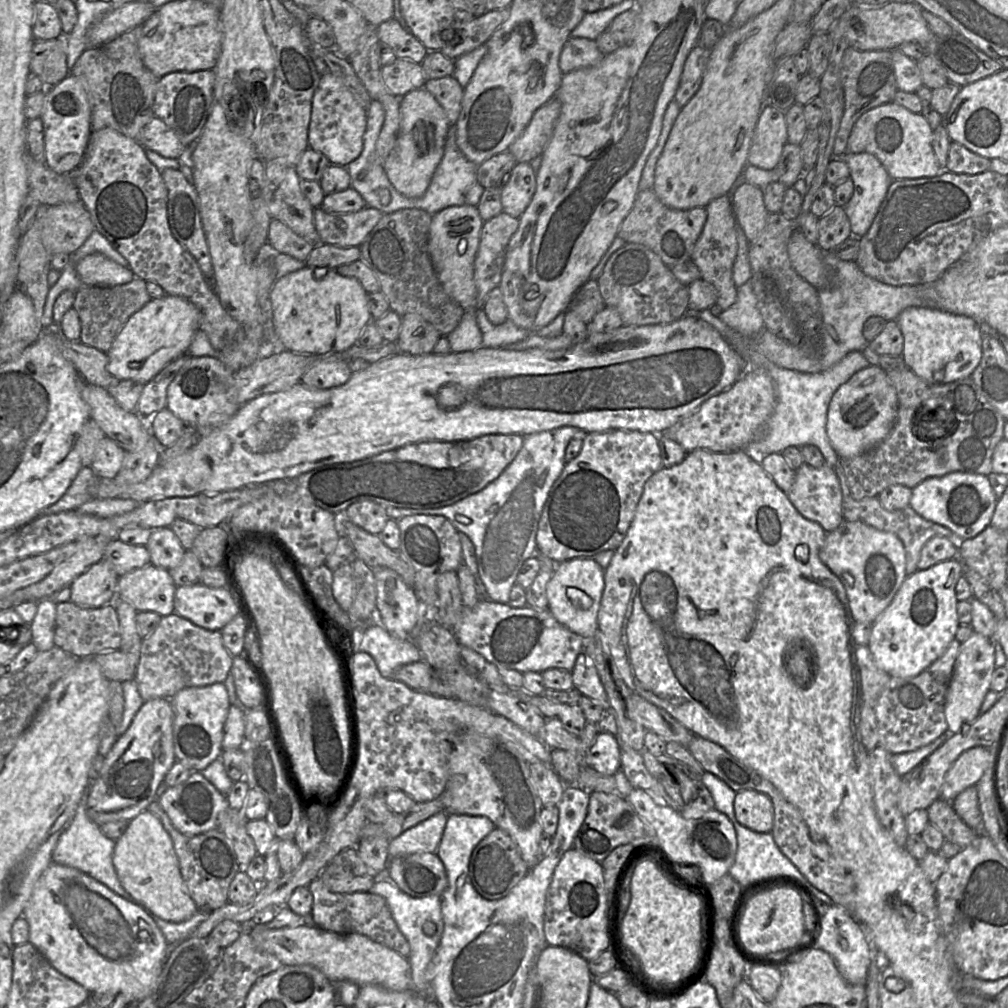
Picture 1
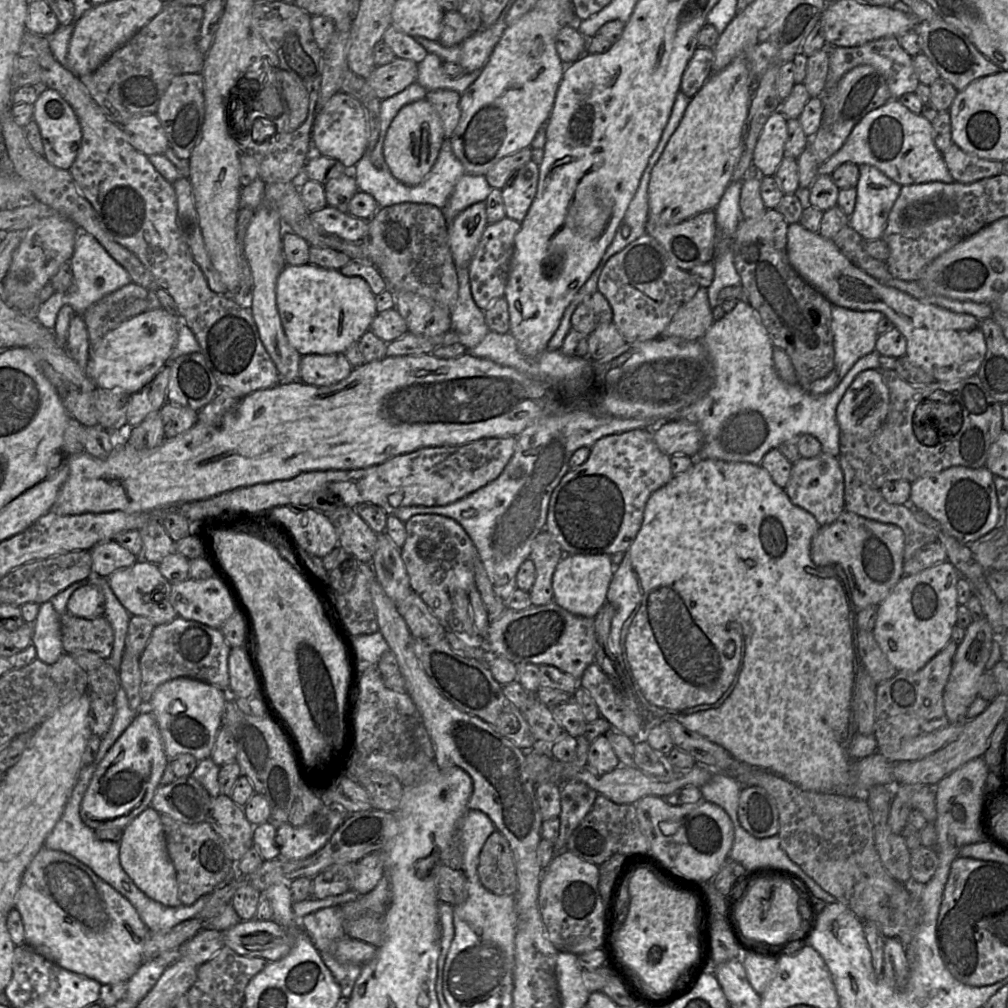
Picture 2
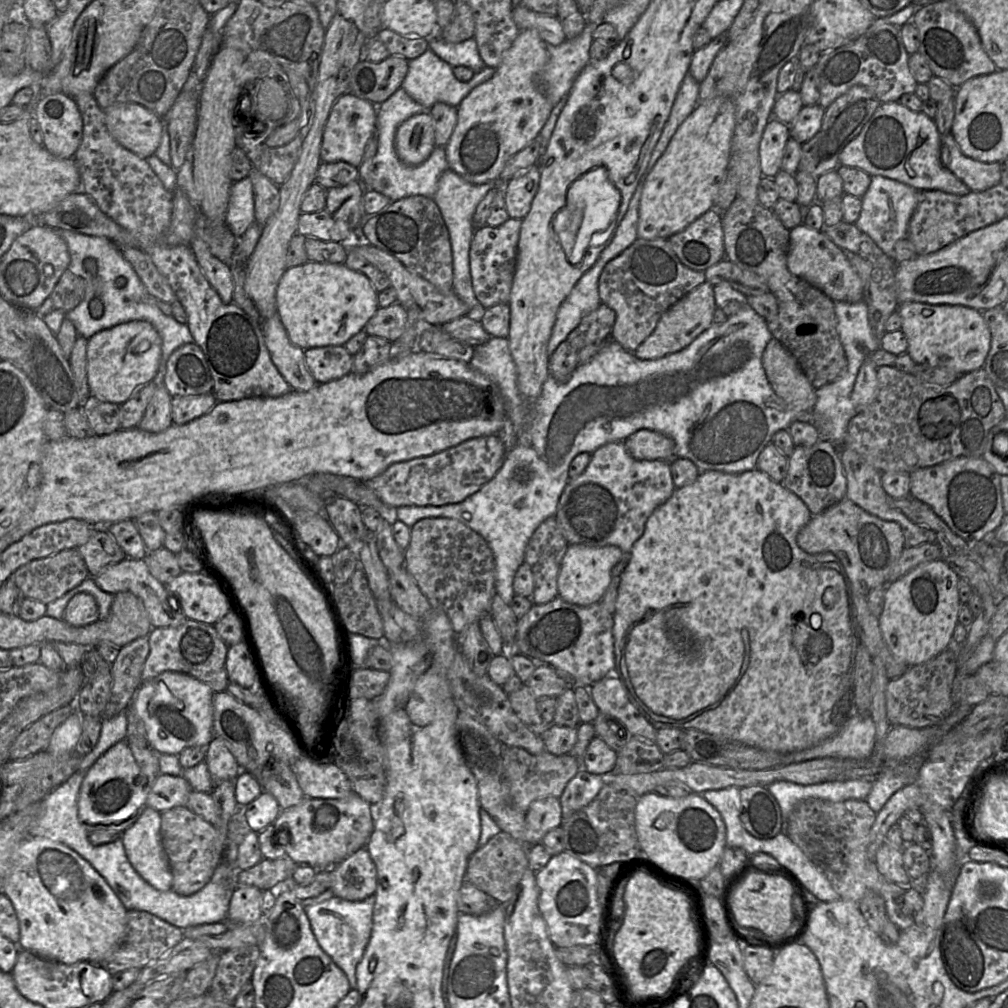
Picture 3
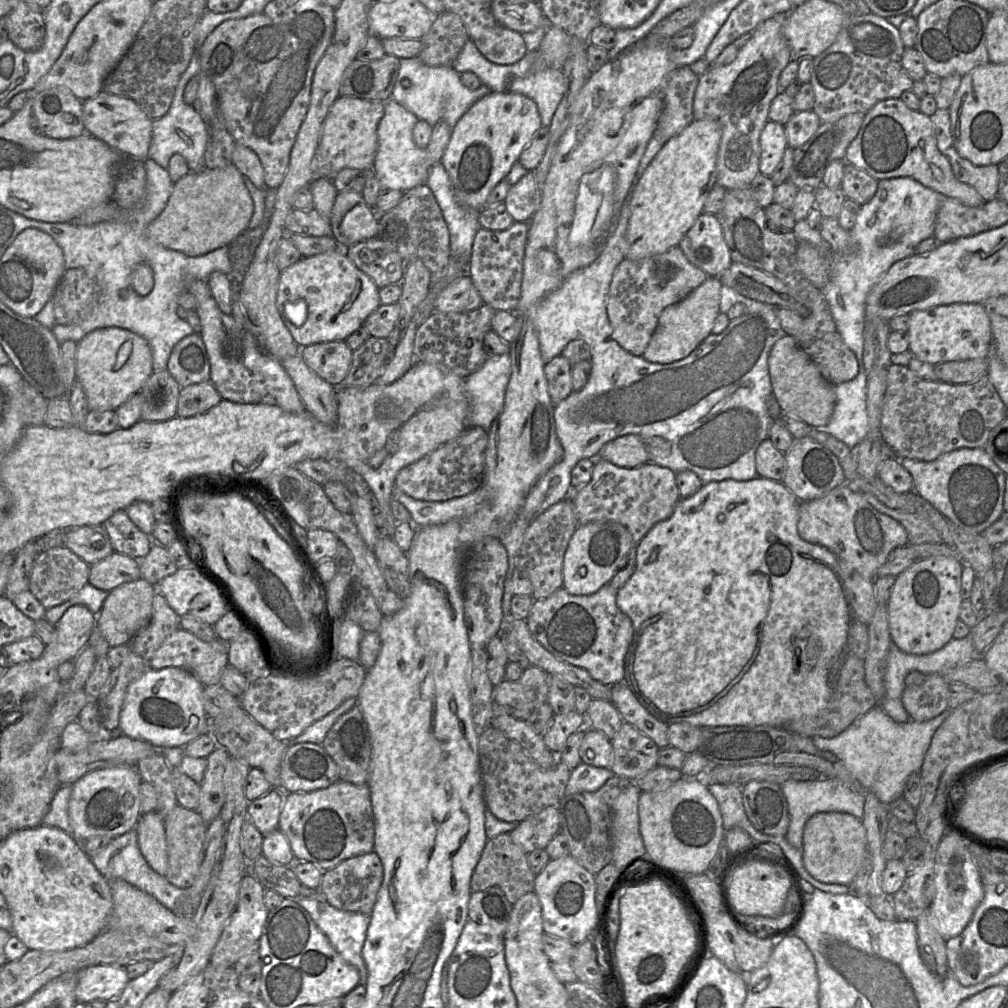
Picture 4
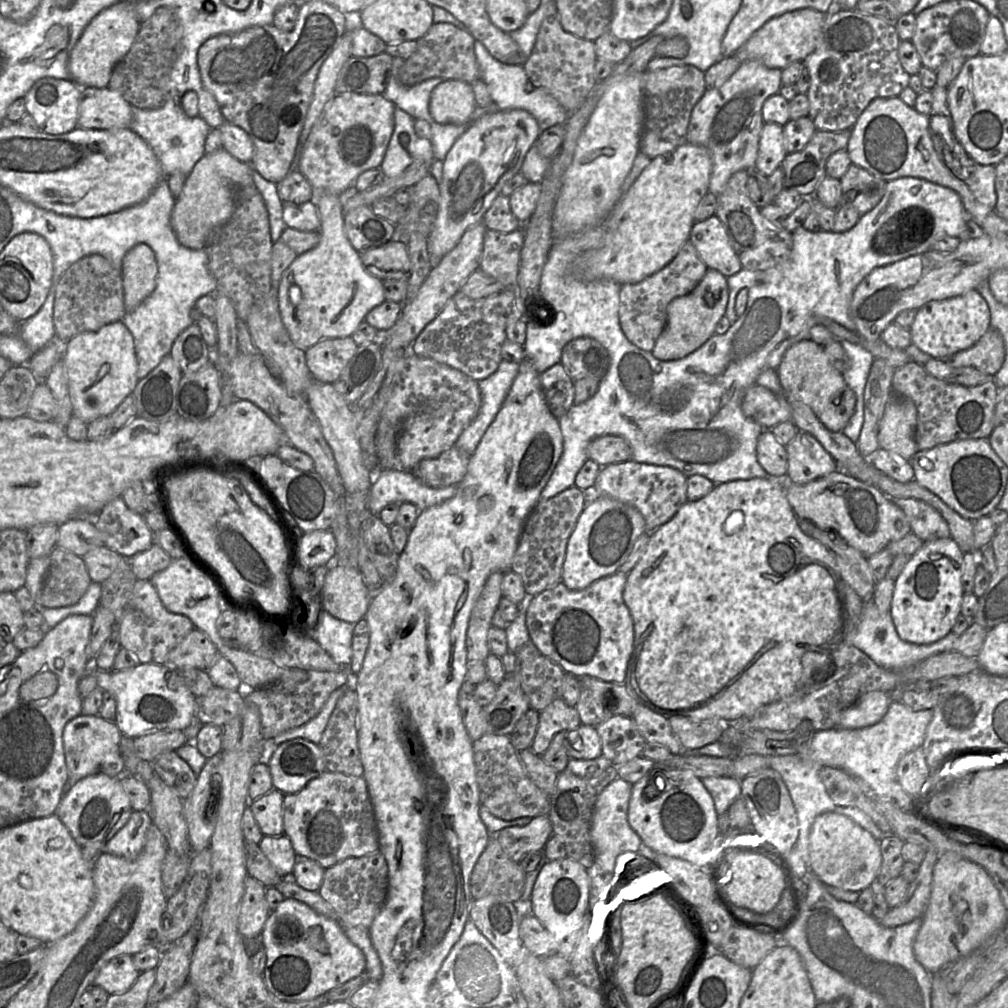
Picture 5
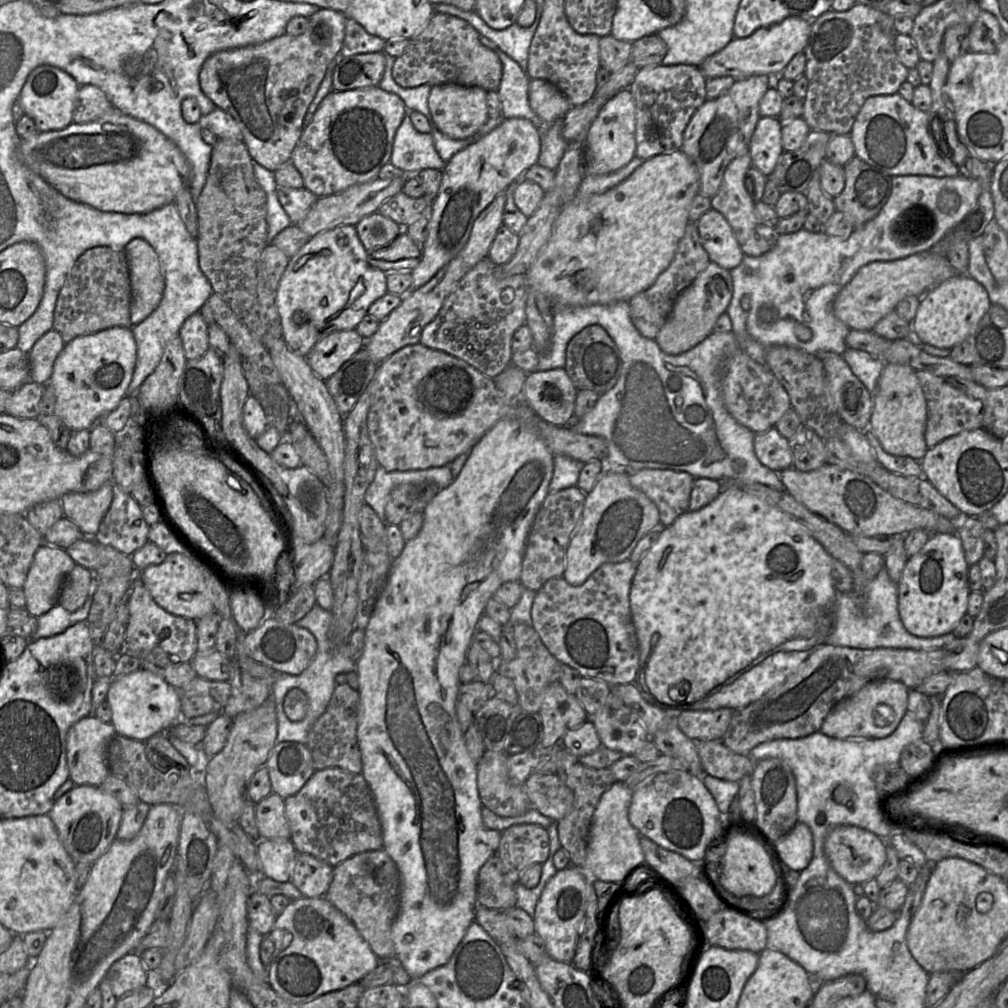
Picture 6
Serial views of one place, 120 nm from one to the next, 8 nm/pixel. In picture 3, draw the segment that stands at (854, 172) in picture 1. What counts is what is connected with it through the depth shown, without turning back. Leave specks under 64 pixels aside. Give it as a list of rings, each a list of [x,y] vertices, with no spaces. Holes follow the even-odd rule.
[[[881,175],[871,176],[869,188],[861,198],[859,218],[854,224],[891,257],[895,243],[907,237],[909,221],[918,199],[919,191],[907,184]]]

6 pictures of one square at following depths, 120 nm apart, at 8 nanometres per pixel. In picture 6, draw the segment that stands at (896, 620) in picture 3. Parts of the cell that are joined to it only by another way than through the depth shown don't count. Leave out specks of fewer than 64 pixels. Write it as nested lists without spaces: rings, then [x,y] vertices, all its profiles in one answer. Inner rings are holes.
[[[934,534],[915,555],[910,557],[898,583],[898,611],[905,629],[920,638],[933,638],[953,634],[963,616],[967,614],[968,597],[971,593],[968,584],[968,564],[964,549],[956,534]]]

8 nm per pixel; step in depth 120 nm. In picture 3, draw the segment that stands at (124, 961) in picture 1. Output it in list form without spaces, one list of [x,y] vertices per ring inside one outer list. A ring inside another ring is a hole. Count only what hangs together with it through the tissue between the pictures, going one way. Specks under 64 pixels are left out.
[[[44,837],[26,838],[18,848],[13,852],[11,859],[11,868],[8,870],[5,883],[3,885],[3,893],[10,899],[15,909],[19,927],[20,939],[18,945],[21,949],[30,951],[42,958],[57,961],[63,964],[75,964],[77,962],[90,962],[100,964],[105,958],[118,947],[124,937],[127,924],[127,909],[108,885],[106,880],[94,869],[94,867],[85,860],[80,854],[68,847],[67,845],[50,840]]]

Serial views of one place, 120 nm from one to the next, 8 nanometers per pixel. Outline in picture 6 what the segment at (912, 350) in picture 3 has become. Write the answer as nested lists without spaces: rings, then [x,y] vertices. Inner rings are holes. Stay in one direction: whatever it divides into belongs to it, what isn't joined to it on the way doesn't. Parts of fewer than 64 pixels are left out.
[[[958,273],[921,297],[911,323],[913,339],[919,344],[952,349],[976,331],[990,306],[986,289],[966,273]]]

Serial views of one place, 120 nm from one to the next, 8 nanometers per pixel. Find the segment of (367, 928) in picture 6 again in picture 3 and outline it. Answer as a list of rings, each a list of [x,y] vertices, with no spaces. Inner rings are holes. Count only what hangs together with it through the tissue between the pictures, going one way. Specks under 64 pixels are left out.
[[[366,847],[360,848],[329,868],[335,897],[361,901],[375,894],[377,868]]]

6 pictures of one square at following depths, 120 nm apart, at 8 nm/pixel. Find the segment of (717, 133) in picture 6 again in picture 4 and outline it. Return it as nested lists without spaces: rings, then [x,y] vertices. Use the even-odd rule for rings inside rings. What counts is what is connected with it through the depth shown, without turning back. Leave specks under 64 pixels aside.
[[[777,14],[762,22],[732,63],[720,67],[710,66],[699,77],[693,116],[694,120],[717,120],[721,126],[717,183],[727,190],[749,188],[760,173],[760,136],[769,121],[770,104],[780,92],[780,74],[793,60],[784,34],[789,14]]]

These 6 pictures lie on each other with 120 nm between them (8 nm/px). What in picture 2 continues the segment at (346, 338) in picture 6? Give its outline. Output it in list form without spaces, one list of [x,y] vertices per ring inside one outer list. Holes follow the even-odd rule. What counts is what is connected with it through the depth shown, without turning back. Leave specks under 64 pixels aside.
[[[344,353],[308,354],[301,357],[299,377],[309,385],[330,386],[344,380],[352,370]]]

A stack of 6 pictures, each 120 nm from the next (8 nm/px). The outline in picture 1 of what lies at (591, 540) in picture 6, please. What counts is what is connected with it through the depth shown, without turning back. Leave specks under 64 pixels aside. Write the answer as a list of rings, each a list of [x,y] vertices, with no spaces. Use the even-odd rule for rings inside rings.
[[[593,557],[573,558],[556,563],[546,586],[548,610],[560,624],[585,639],[598,632],[597,616],[605,585],[604,570]]]

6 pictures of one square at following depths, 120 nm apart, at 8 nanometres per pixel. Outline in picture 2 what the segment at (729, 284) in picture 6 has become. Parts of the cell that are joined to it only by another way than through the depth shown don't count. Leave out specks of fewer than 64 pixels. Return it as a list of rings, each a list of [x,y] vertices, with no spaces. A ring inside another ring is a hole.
[[[699,288],[687,303],[682,305],[660,337],[675,337],[686,341],[701,341],[714,323],[708,290]]]

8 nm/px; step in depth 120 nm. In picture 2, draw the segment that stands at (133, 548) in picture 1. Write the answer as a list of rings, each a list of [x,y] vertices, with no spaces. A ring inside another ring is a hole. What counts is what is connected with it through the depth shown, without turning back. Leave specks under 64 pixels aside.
[[[109,540],[94,546],[90,550],[92,573],[101,577],[109,577],[119,569],[133,565],[139,557],[122,547],[115,540]]]

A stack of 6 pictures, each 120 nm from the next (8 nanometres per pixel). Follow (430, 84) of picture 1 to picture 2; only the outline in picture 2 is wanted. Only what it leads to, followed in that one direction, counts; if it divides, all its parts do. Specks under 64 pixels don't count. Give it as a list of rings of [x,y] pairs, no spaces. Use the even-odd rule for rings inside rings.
[[[431,90],[427,91],[426,99],[437,111],[443,126],[445,138],[451,138],[460,119],[461,94],[453,90]]]

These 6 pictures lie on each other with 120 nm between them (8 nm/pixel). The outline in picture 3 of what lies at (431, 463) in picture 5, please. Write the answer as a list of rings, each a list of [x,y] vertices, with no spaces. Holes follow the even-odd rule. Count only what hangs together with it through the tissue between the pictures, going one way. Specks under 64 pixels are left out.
[[[500,435],[481,436],[430,456],[394,463],[365,483],[392,508],[459,503],[480,490],[496,475],[505,456],[506,448]]]

